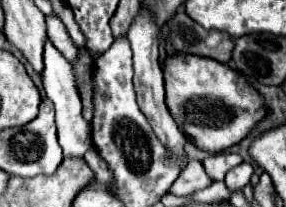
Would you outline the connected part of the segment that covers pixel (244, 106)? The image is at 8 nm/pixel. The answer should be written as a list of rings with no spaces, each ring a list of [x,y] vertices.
[[[177,53],[177,55],[167,57],[163,65],[163,75],[165,75],[167,107],[171,109],[171,115],[175,117],[175,123],[179,125],[179,129],[185,135],[189,135],[199,149],[205,149],[211,153],[225,151],[231,145],[243,141],[267,115],[263,95],[241,73],[231,69],[227,63],[219,63],[207,57],[179,57]]]

